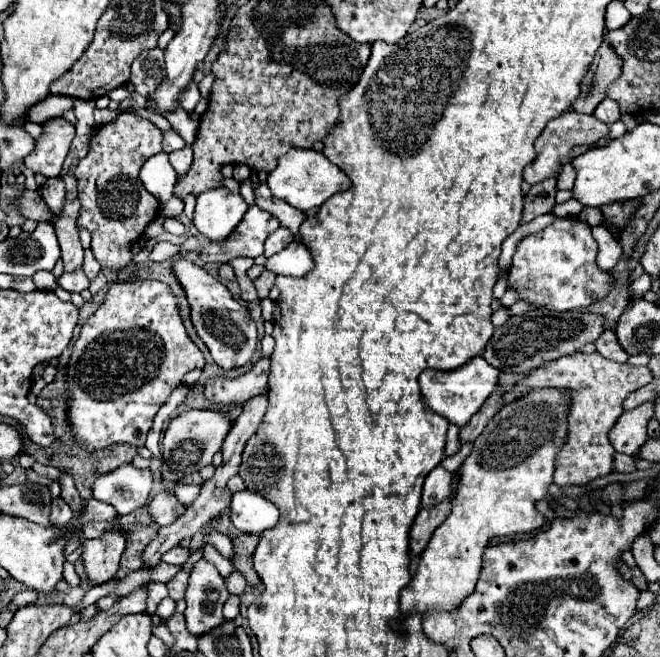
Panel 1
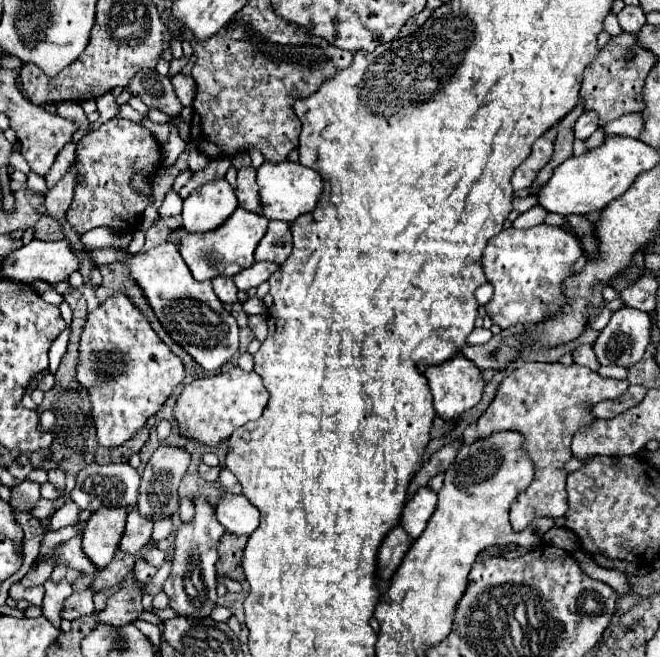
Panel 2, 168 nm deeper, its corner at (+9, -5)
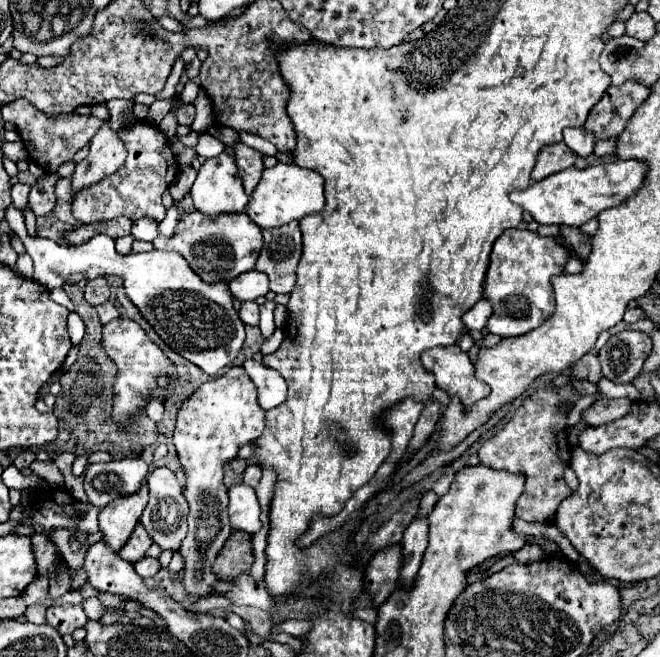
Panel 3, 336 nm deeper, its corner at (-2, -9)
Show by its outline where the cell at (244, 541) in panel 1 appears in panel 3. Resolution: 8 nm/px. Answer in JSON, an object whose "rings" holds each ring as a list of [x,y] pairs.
{"rings":[[[233,532],[227,546],[223,546],[223,552],[219,552],[215,560],[215,572],[221,580],[235,580],[243,572],[247,572],[253,566],[253,546],[251,536],[245,532]]]}

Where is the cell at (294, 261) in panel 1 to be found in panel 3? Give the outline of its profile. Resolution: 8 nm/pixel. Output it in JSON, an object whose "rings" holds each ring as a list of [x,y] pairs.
{"rings":[[[245,272],[243,276],[237,276],[235,280],[231,280],[231,294],[237,300],[257,300],[259,296],[267,294],[267,286],[269,286],[269,278],[263,272]]]}

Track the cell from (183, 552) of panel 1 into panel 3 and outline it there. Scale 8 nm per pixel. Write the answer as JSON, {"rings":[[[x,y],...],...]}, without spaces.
{"rings":[[[147,556],[147,558],[143,558],[143,560],[139,560],[137,564],[135,564],[135,572],[141,576],[141,578],[149,578],[149,576],[155,576],[157,572],[159,572],[159,560],[157,558],[151,558],[151,556]]]}

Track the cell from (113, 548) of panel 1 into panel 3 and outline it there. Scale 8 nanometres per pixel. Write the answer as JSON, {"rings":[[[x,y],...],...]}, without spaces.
{"rings":[[[143,484],[135,496],[127,496],[127,500],[115,500],[99,512],[99,532],[103,534],[103,542],[113,552],[119,552],[133,534],[133,528],[147,506],[147,492],[147,484]]]}

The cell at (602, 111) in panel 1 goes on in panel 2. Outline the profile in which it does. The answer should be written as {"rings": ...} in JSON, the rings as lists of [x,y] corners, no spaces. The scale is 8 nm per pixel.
{"rings":[[[582,112],[574,122],[574,138],[586,140],[592,132],[598,130],[598,116],[596,112]]]}

